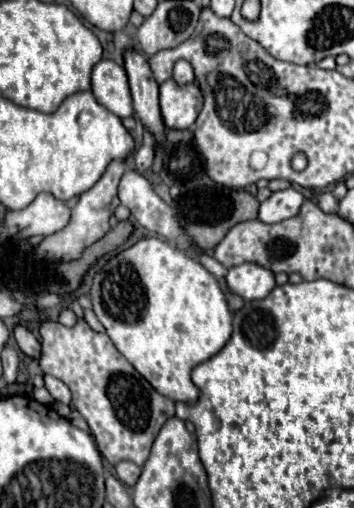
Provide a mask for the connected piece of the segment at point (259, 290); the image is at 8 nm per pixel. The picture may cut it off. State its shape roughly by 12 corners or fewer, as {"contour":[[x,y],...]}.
{"contour":[[256,263],[230,267],[226,281],[244,301],[264,299],[274,273]]}

